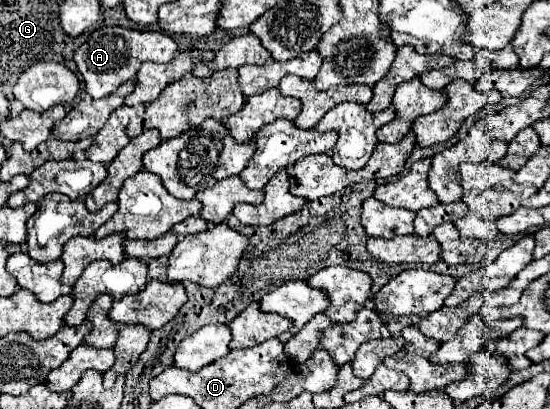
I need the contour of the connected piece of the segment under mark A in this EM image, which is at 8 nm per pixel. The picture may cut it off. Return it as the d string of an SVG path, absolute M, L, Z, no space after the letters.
M101 26L95 28L87 40L75 52L75 64L79 74L85 80L85 92L93 98L105 98L115 92L123 82L135 80L141 62L169 62L177 52L177 44L173 38L161 32L139 32L119 26Z

